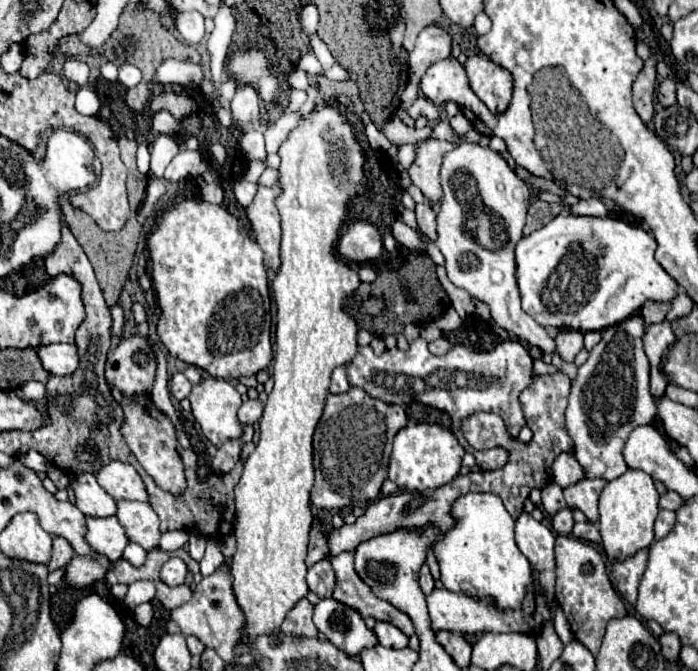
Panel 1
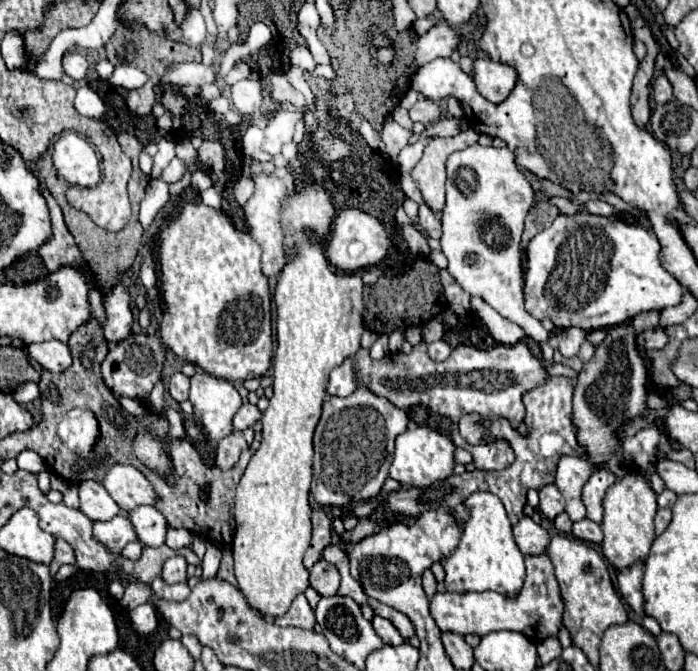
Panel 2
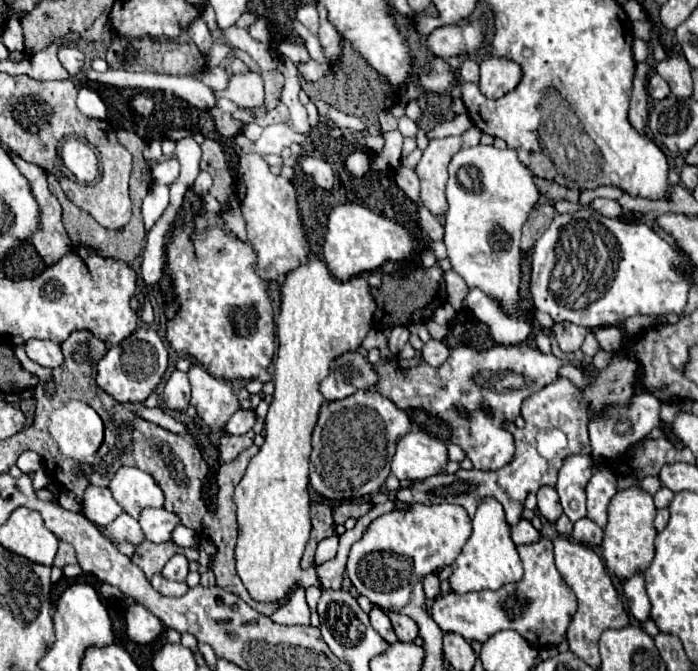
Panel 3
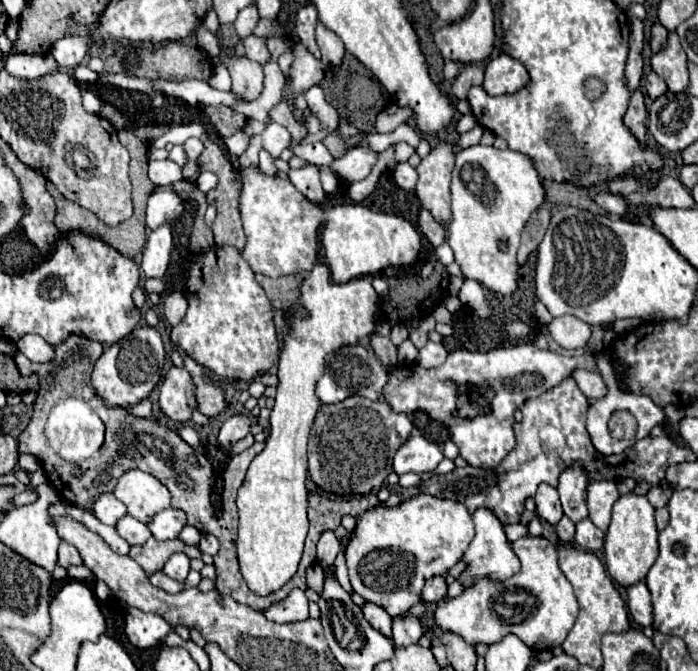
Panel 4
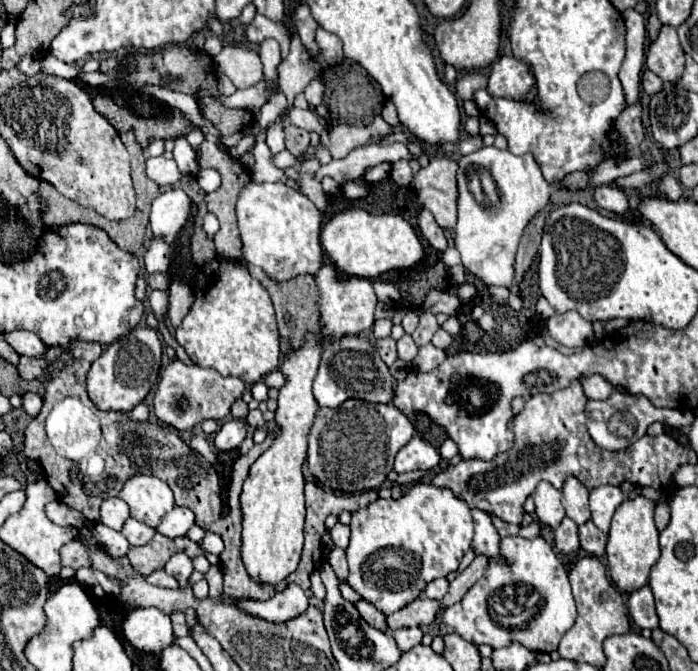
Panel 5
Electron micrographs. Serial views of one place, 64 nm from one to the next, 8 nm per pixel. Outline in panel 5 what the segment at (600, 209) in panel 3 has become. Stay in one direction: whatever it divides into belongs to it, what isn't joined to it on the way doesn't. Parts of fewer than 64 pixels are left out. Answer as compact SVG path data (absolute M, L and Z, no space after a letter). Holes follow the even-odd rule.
M600 186L594 190L594 200L600 208L614 212L614 214L622 214L628 208L628 198L624 194L624 190L616 188L616 186Z

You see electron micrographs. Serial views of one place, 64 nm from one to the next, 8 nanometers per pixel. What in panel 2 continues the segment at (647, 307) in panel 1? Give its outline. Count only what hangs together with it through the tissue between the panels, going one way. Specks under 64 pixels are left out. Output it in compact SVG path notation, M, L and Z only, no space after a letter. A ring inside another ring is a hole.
M642 312L640 316L632 318L632 324L634 324L634 328L636 328L638 334L642 334L648 328L658 326L658 322L660 322L660 312Z

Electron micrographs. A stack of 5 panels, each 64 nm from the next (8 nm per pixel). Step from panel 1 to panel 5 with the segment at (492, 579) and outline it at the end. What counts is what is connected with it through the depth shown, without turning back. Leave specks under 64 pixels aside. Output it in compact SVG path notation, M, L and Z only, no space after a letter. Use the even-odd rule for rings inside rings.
M478 508L472 510L476 534L472 540L472 550L476 556L486 556L488 562L502 560L500 556L500 534L496 532L496 526L490 520L488 512L482 512Z

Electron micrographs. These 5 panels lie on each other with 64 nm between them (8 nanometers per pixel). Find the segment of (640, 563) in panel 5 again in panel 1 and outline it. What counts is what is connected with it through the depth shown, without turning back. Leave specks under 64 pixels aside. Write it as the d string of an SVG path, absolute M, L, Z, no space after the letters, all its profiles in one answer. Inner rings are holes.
M628 468L622 476L618 476L612 482L606 482L600 504L598 504L598 530L602 536L604 550L610 560L624 560L632 554L636 554L642 548L650 548L654 542L654 520L658 516L658 492L654 486L654 480L650 474Z

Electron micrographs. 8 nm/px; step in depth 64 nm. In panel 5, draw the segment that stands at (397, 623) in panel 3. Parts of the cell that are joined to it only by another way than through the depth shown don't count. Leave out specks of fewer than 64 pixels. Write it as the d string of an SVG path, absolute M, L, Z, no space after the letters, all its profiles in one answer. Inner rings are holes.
M412 626L412 628L400 628L394 632L394 640L398 644L398 648L402 652L410 650L412 646L418 646L420 640L422 640L422 630L418 626Z

